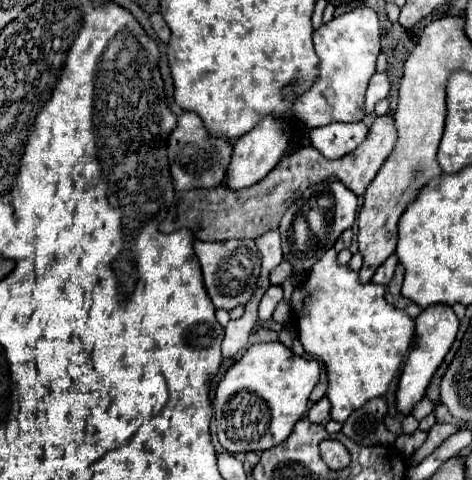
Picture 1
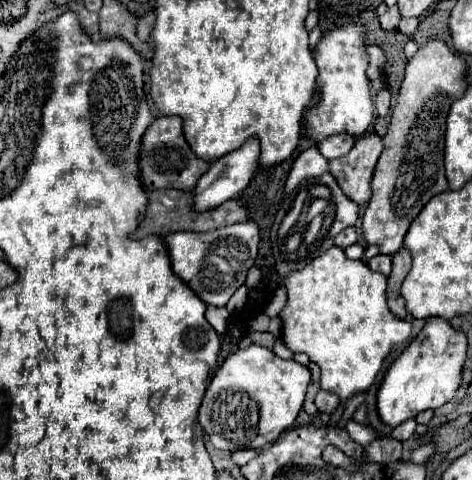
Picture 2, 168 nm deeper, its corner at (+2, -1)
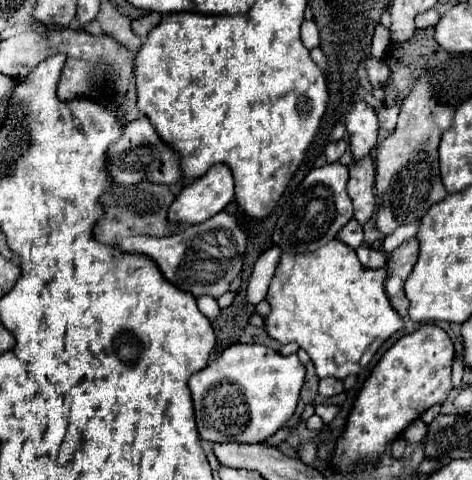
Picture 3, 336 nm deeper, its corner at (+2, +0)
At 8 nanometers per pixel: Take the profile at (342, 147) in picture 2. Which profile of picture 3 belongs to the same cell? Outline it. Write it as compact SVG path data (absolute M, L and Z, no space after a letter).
M344 139L328 143L328 147L324 149L326 161L328 161L328 163L334 163L334 161L338 161L338 159L344 155L344 151L346 151L346 149L348 149L348 145L346 145L346 141L344 141Z

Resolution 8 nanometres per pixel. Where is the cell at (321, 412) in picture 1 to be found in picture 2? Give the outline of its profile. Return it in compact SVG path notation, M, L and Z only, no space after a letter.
M320 390L320 392L316 394L316 406L318 406L318 412L322 412L322 414L330 414L332 410L338 408L338 404L340 404L340 398L338 398L338 394L334 394L334 392Z

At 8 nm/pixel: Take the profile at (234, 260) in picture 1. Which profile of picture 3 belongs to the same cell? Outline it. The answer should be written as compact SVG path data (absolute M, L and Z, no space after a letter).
M226 211L210 217L204 223L186 227L176 235L168 235L168 237L134 235L134 237L126 237L126 241L118 241L118 247L122 251L144 253L150 259L154 259L162 275L178 289L188 291L194 297L210 295L216 299L222 297L226 291L230 291L230 283L242 273L246 245L248 245L246 229L242 227L236 215L230 215Z

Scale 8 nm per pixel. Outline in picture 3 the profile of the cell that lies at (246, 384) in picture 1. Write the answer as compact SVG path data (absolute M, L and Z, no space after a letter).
M230 345L216 361L192 375L188 385L196 409L196 425L202 439L210 443L264 443L272 437L296 411L298 395L304 385L306 369L296 355L280 355L264 345Z

